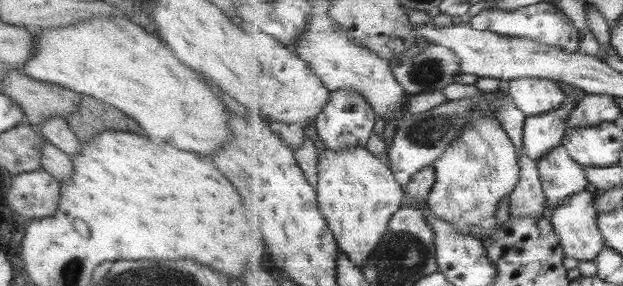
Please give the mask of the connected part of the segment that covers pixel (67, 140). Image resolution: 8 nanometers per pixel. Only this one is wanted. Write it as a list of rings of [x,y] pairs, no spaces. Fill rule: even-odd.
[[[55,116],[49,118],[37,127],[46,141],[69,157],[76,156],[77,152],[80,152],[81,142],[69,129],[65,117]]]

